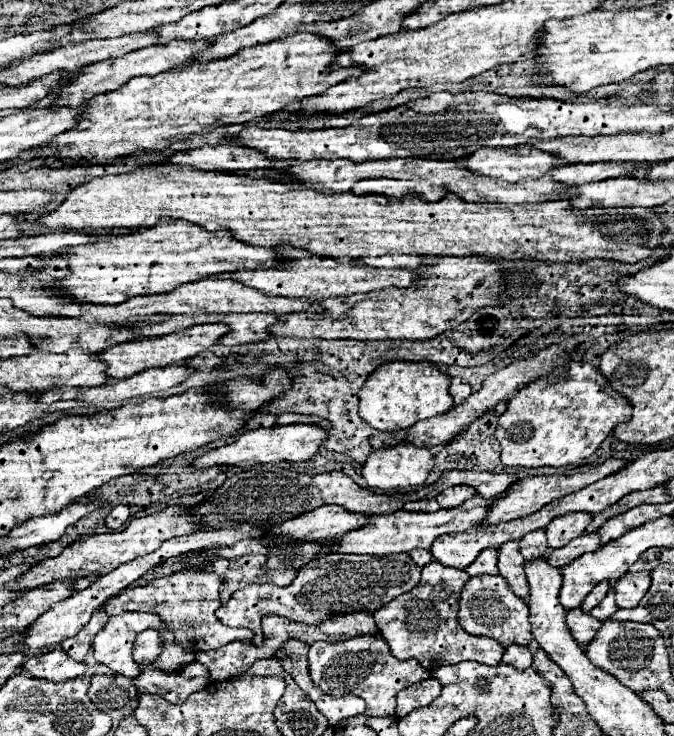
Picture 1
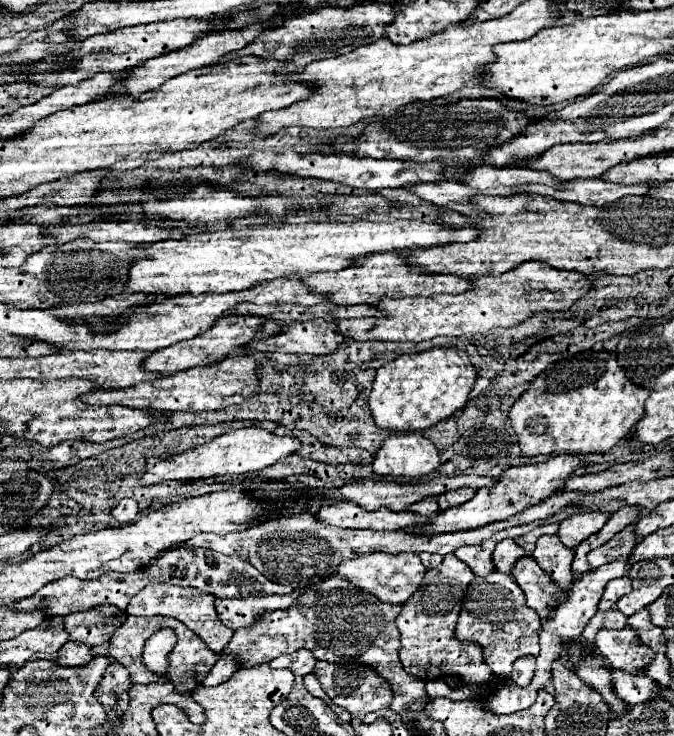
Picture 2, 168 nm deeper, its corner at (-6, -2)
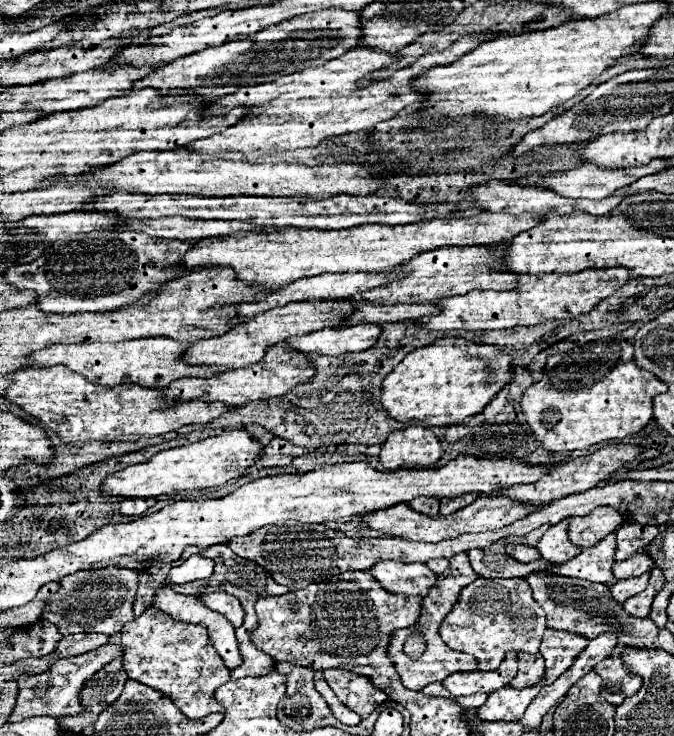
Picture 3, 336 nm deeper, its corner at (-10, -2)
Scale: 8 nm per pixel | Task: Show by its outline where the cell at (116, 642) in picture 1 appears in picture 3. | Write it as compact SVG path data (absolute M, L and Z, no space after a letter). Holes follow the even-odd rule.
M150 606L140 618L128 622L120 634L128 678L164 692L190 720L204 718L212 712L224 714L224 708L214 700L214 692L230 680L230 670L210 644L206 626L176 622Z

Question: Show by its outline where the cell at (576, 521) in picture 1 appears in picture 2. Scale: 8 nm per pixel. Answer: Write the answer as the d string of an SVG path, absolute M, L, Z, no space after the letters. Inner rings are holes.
M594 510L584 514L574 514L560 522L558 538L566 548L574 548L588 536L596 534L606 524L606 520L608 516L604 512L594 512Z

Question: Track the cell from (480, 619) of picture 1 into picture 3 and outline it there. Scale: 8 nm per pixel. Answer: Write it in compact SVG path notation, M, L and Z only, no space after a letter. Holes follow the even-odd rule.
M476 578L462 590L458 602L444 618L440 636L452 650L472 654L480 670L496 670L510 650L538 652L544 630L546 614L532 598L530 586L524 578Z

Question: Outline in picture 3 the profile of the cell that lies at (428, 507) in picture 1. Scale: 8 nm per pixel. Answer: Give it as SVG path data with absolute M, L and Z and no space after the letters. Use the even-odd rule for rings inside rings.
M414 498L410 504L410 508L414 508L416 512L420 514L428 514L428 516L436 516L438 514L438 506L440 506L440 500L438 498Z

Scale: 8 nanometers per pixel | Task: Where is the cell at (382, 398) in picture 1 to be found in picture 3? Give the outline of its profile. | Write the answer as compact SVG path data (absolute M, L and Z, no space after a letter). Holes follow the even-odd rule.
M440 338L440 340L436 340L436 342L430 344L430 346L416 348L416 350L412 350L410 354L406 354L406 358L384 378L384 382L382 382L382 398L380 398L380 400L382 400L384 408L388 410L388 414L390 414L394 420L402 422L402 424L424 424L426 428L446 426L446 424L462 424L468 416L480 414L480 412L490 404L490 400L496 398L496 394L498 394L506 384L510 384L510 382L512 382L512 358L510 358L508 354L504 354L498 346L476 344L476 342L470 342L470 340L464 340L464 338Z

